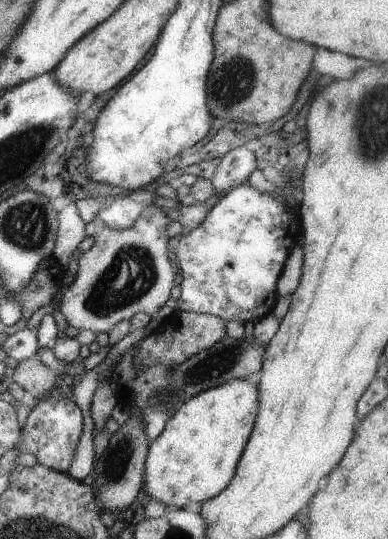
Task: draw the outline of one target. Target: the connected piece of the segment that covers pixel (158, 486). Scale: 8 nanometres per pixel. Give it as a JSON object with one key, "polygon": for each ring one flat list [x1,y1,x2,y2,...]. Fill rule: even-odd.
{"polygon":[[233,378,219,386,208,388,185,401,173,413,159,438,149,443,145,460,145,492,149,498,163,502,169,509,184,508,189,502,205,502,229,486,245,445,253,432,259,414,259,388,245,378]]}

